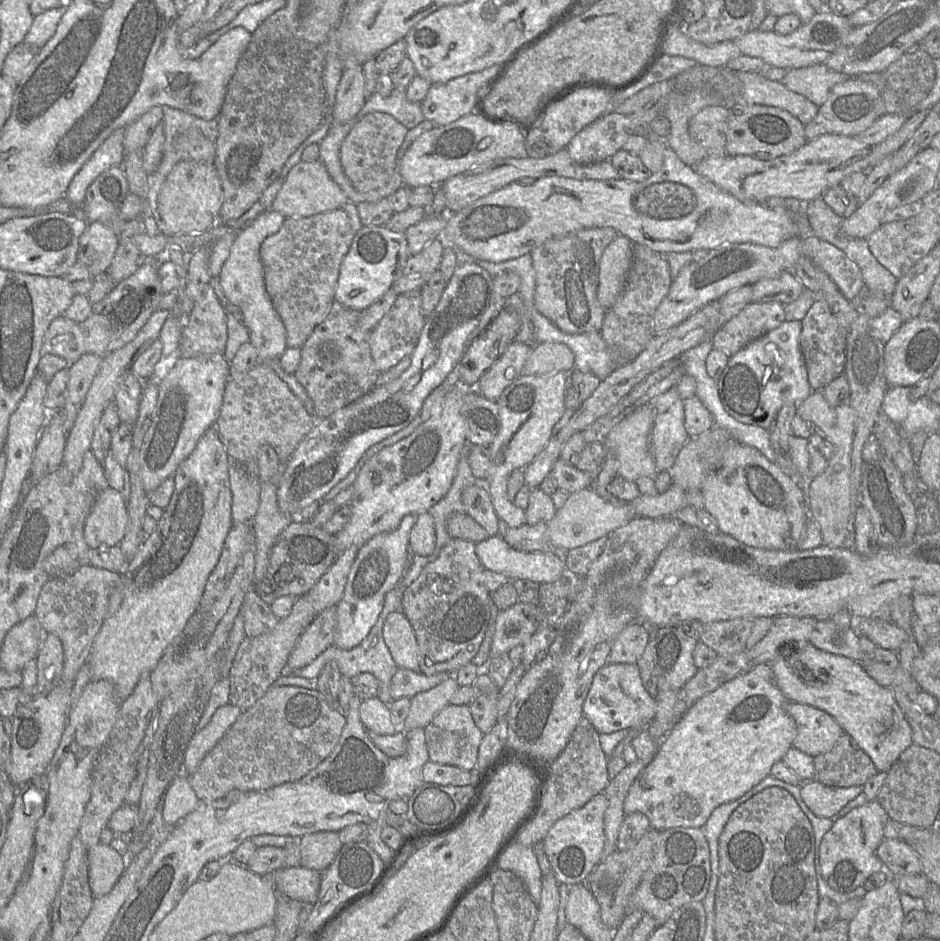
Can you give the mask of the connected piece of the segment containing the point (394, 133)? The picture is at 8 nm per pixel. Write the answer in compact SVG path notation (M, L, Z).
M372 112L359 120L340 147L340 161L345 175L359 192L369 192L385 186L393 175L398 150L409 129L391 115Z

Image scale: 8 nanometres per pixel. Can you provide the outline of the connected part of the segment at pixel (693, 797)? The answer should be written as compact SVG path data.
M770 664L756 665L748 671L738 675L734 679L725 682L712 692L701 697L690 708L688 708L673 729L660 742L659 749L652 761L640 772L632 783L624 801L625 815L635 812L643 813L647 816L651 827L658 831L674 827L703 828L716 807L740 798L764 778L771 775L770 772L772 766L776 762L783 760L783 757L788 749L793 747L792 744L797 735L797 727L794 720L786 712L787 702L793 701L787 701L781 690L776 685Z

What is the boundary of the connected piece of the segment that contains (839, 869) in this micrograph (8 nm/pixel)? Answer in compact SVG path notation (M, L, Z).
M877 800L853 808L845 816L834 822L824 835L820 846L820 864L825 882L841 893L848 893L863 886L866 879L884 869L877 856L877 849L884 839L884 826L890 819Z

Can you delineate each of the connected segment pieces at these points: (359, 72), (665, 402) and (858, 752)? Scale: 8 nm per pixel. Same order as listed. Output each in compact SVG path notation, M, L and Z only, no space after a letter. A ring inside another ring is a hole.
M363 65L344 69L336 93L333 124L348 122L354 118L366 102Z
M673 387L649 403L655 409L650 433L650 451L657 472L668 471L689 440L684 426L684 399Z
M847 733L828 752L814 757L814 780L826 786L863 786L876 769L871 758Z

